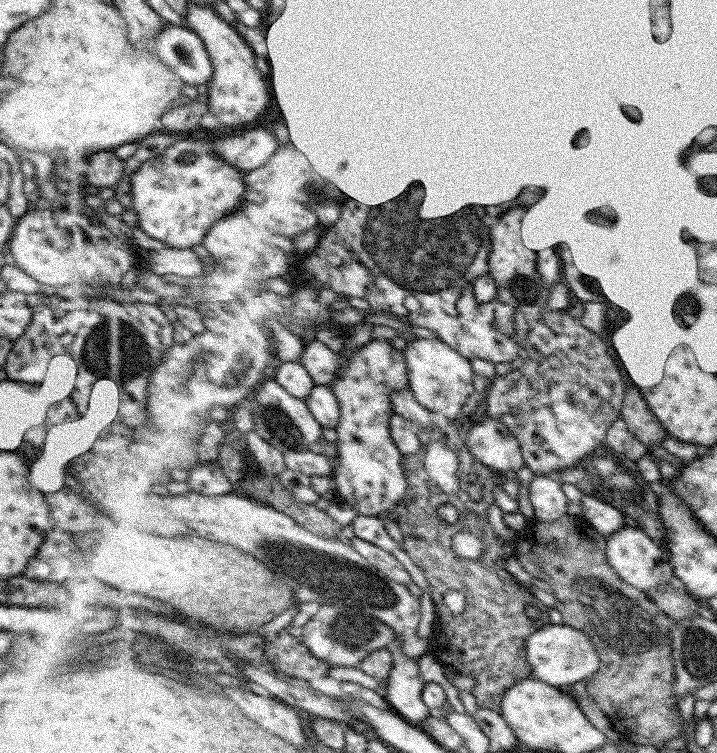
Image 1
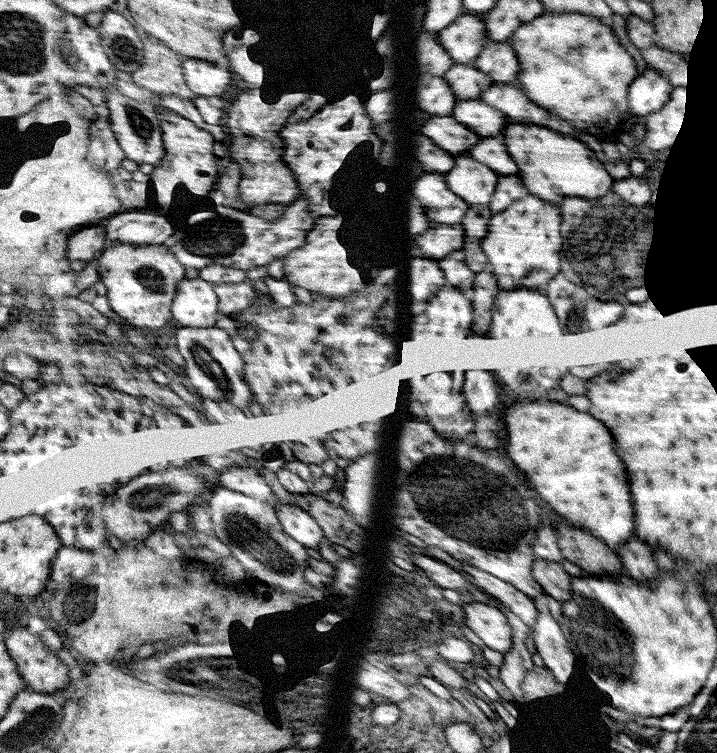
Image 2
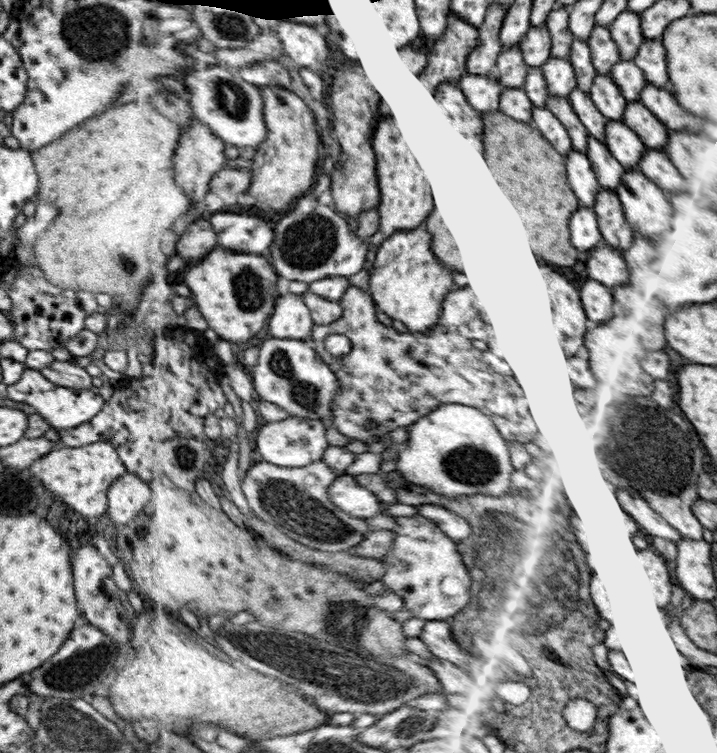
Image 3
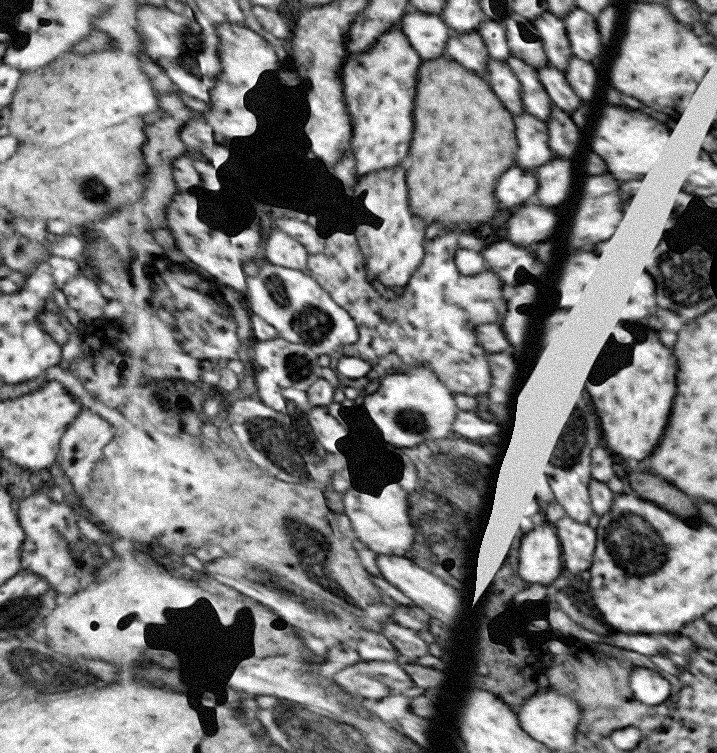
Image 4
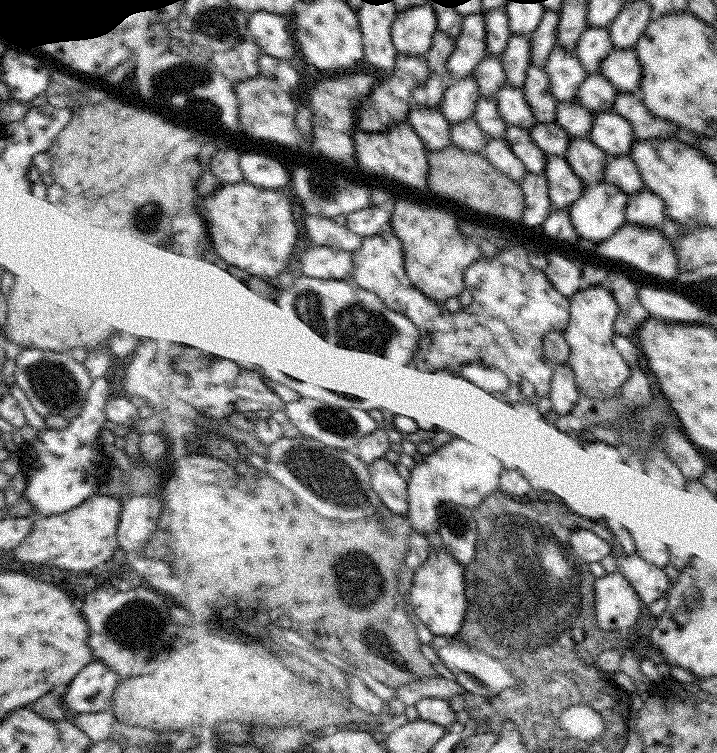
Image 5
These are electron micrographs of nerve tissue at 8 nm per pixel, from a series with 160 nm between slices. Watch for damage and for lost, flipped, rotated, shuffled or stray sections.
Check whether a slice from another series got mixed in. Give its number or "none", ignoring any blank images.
none

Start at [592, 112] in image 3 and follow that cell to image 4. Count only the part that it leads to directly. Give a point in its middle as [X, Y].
[567, 99]

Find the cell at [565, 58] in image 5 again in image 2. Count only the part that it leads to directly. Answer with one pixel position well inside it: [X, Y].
[433, 60]

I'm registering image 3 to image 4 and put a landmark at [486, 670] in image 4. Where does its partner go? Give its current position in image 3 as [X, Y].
[580, 724]

